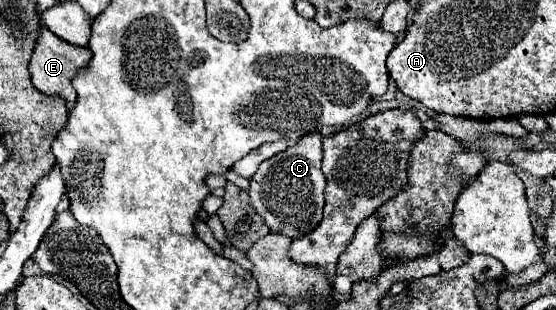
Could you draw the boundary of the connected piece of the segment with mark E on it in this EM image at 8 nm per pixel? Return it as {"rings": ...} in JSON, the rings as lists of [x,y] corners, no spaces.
{"rings":[[[40,23],[40,35],[38,41],[34,45],[34,53],[30,59],[30,77],[32,77],[32,85],[50,97],[62,97],[66,101],[68,111],[72,111],[74,103],[76,103],[76,91],[72,89],[72,79],[74,75],[88,67],[92,59],[92,53],[88,47],[76,47],[76,45],[68,45],[66,41],[62,41],[60,37],[56,37],[52,31],[48,31],[42,23]]]}

